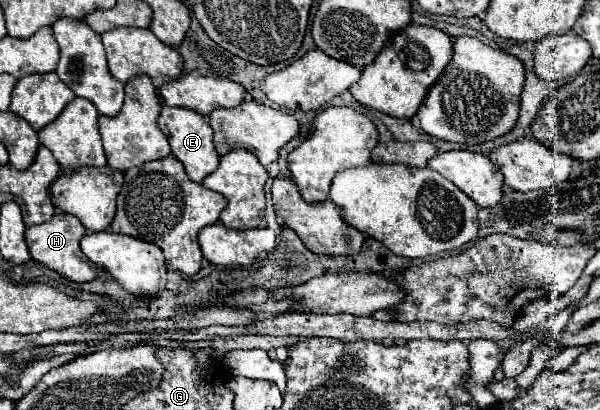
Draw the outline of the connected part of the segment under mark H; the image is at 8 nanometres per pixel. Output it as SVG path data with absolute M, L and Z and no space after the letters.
M57 213L53 215L49 221L41 223L41 225L31 225L27 227L27 233L25 233L25 241L27 241L27 247L31 251L31 257L57 271L59 275L71 279L71 281L77 281L77 283L83 283L83 281L91 281L97 277L97 267L95 263L91 263L83 251L79 249L79 241L81 237L85 235L85 227L81 225L81 221L69 213Z

